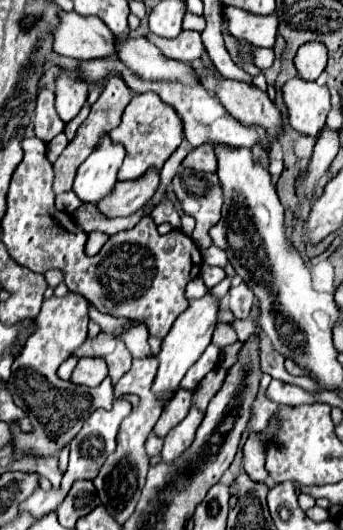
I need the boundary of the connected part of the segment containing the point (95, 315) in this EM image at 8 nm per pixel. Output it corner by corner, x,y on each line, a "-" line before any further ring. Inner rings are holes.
90,305
90,319
96,321
100,325
102,331
122,331
122,325
128,323
128,319
118,319
118,317
108,317
108,315
102,315
100,311
96,311
92,305

